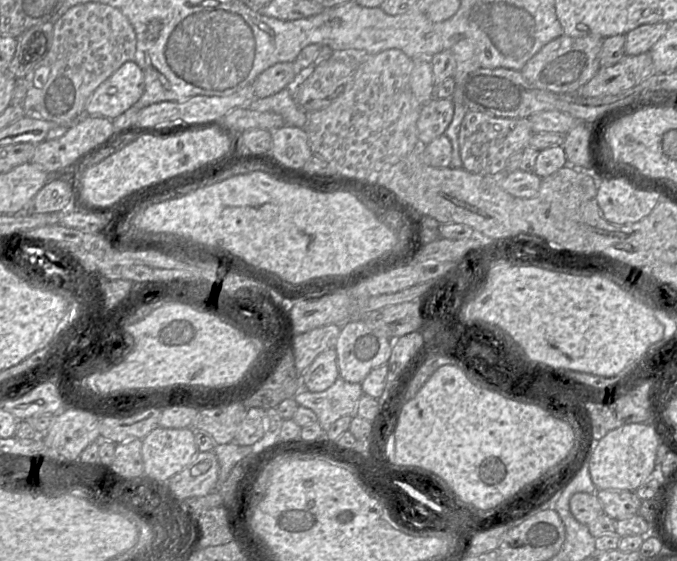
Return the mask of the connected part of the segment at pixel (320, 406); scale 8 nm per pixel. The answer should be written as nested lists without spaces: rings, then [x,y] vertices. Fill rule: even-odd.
[[[339,376],[328,389],[321,392],[302,389],[294,399],[299,406],[315,412],[326,435],[330,426],[339,418],[356,416],[356,405],[362,395],[361,383],[351,383]]]

